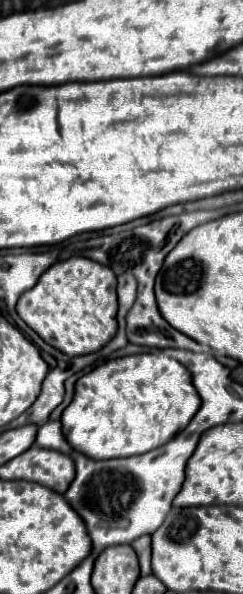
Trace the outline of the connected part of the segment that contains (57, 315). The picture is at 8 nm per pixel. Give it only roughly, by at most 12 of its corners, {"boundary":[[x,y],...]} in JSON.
{"boundary":[[73,256],[21,294],[19,316],[67,356],[117,332],[117,276]]}

